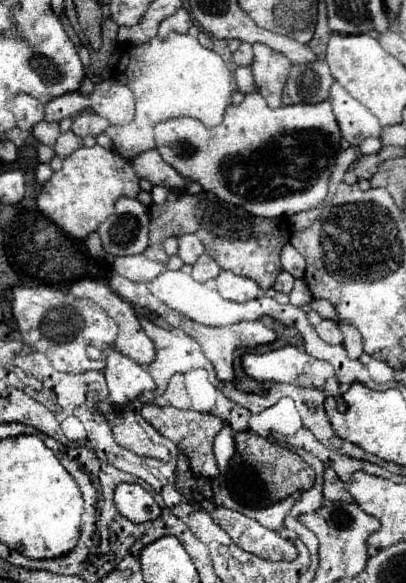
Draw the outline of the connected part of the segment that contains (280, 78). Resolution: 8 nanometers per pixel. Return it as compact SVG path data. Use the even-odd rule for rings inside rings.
M255 43L253 53L255 59L251 69L253 69L257 91L265 97L265 101L271 107L281 107L283 87L293 63L283 53L273 51L263 43Z

